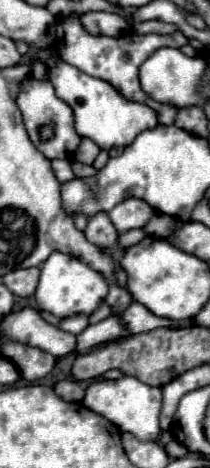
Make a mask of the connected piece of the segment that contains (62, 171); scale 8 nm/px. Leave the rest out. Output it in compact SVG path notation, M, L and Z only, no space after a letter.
M54 159L52 161L52 171L54 171L54 175L56 175L56 179L60 183L66 183L66 181L70 181L74 177L72 163L68 159Z

